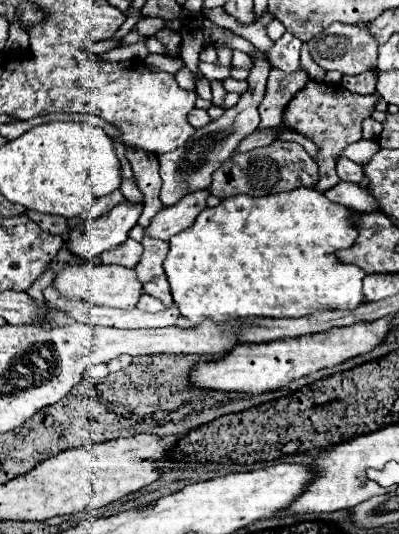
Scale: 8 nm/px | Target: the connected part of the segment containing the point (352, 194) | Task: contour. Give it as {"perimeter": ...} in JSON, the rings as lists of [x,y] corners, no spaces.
{"perimeter":[[[339,182],[331,190],[327,190],[325,196],[337,204],[353,208],[355,212],[377,212],[379,210],[379,202],[375,200],[375,196],[371,196],[371,190],[361,188],[359,184]]]}

